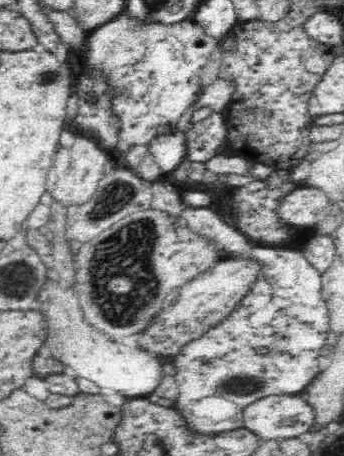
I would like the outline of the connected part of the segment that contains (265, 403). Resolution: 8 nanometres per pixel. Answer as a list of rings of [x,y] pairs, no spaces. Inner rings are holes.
[[[273,395],[261,398],[252,404],[249,404],[248,408],[242,411],[243,413],[243,427],[248,428],[251,432],[254,432],[260,439],[264,440],[282,440],[289,438],[303,437],[306,432],[311,432],[315,423],[315,411],[313,407],[300,395]]]

